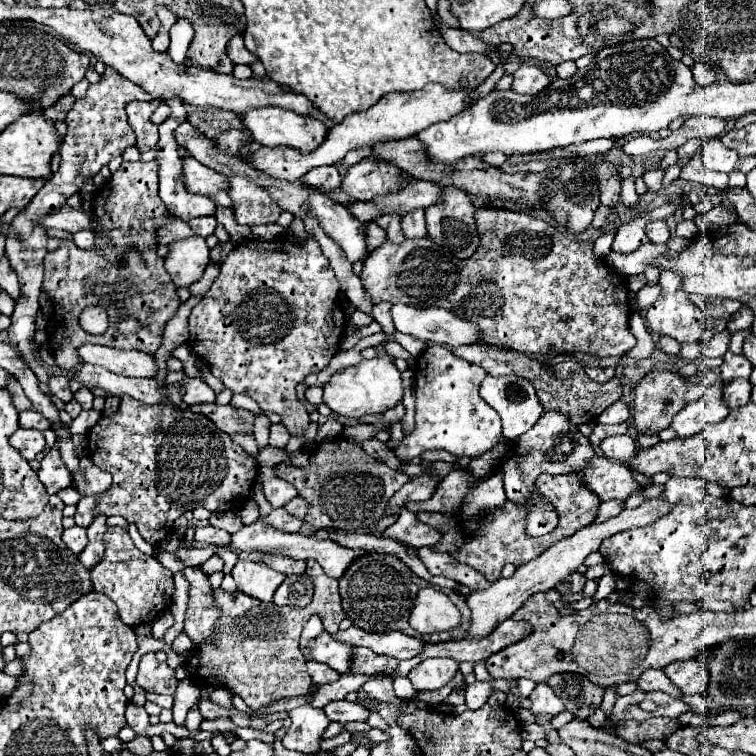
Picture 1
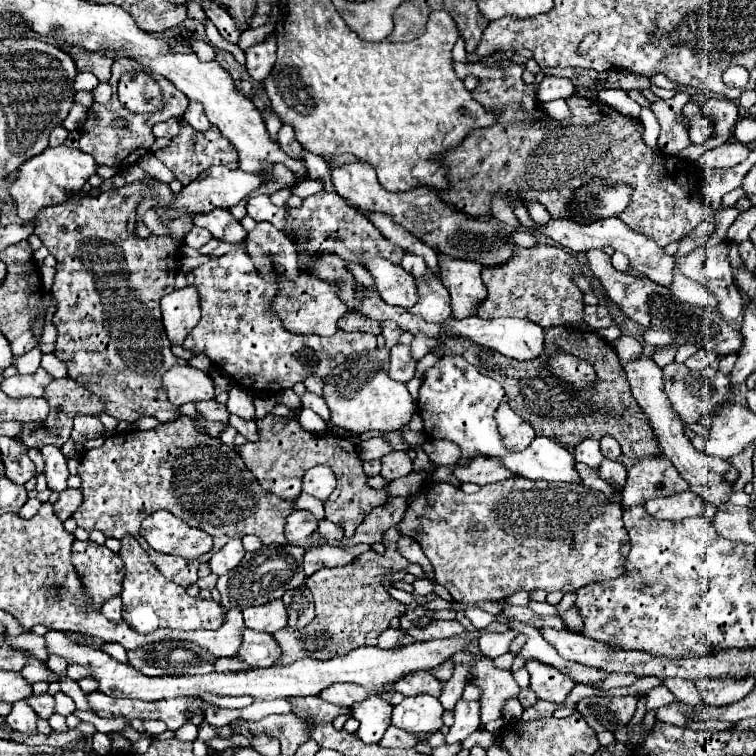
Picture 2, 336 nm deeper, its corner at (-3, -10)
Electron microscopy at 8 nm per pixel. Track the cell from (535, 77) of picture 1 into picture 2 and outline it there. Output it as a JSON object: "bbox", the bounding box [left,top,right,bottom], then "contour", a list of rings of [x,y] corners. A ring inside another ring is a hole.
{"bbox":[536,76,576,104],"contour":[[[544,76],[544,80],[538,84],[536,100],[540,104],[556,100],[556,98],[568,98],[576,92],[574,84],[568,78],[556,78],[556,76]]]}

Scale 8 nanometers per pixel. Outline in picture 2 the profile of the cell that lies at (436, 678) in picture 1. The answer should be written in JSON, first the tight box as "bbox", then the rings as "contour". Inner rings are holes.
{"bbox":[392,694,442,734],"contour":[[[420,694],[408,696],[392,712],[392,724],[416,734],[416,732],[438,732],[442,728],[442,704],[436,696]]]}

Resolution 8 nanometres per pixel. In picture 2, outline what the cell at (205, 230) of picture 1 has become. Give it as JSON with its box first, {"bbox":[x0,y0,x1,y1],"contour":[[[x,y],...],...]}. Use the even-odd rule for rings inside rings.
{"bbox":[184,226,212,248],"contour":[[[194,226],[194,228],[190,230],[190,234],[184,236],[184,244],[190,246],[190,248],[200,248],[200,246],[204,246],[208,240],[212,240],[212,234],[208,234],[208,230],[198,228],[198,226]]]}

